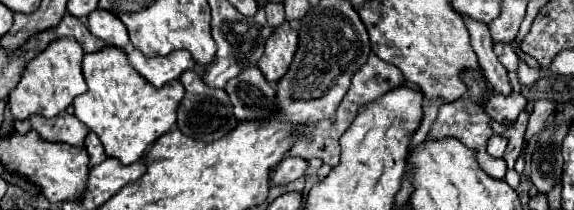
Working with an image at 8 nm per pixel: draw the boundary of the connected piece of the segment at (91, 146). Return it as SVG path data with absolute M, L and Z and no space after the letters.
M88 132L84 146L86 146L86 152L88 152L88 156L90 156L90 166L96 166L96 164L100 164L100 162L106 160L102 142L98 140L98 136L96 136L94 132Z

